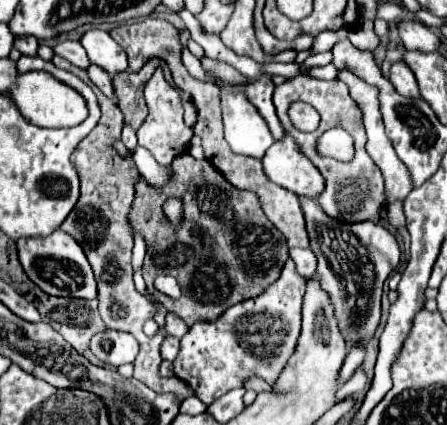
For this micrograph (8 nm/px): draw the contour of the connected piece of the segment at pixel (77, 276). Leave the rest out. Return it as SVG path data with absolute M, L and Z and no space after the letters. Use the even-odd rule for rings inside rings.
M56 230L46 238L24 238L16 242L16 248L24 272L46 294L72 296L72 298L96 298L96 280L92 268L82 252L82 246L70 234ZM70 264L74 264L76 268L70 268Z

